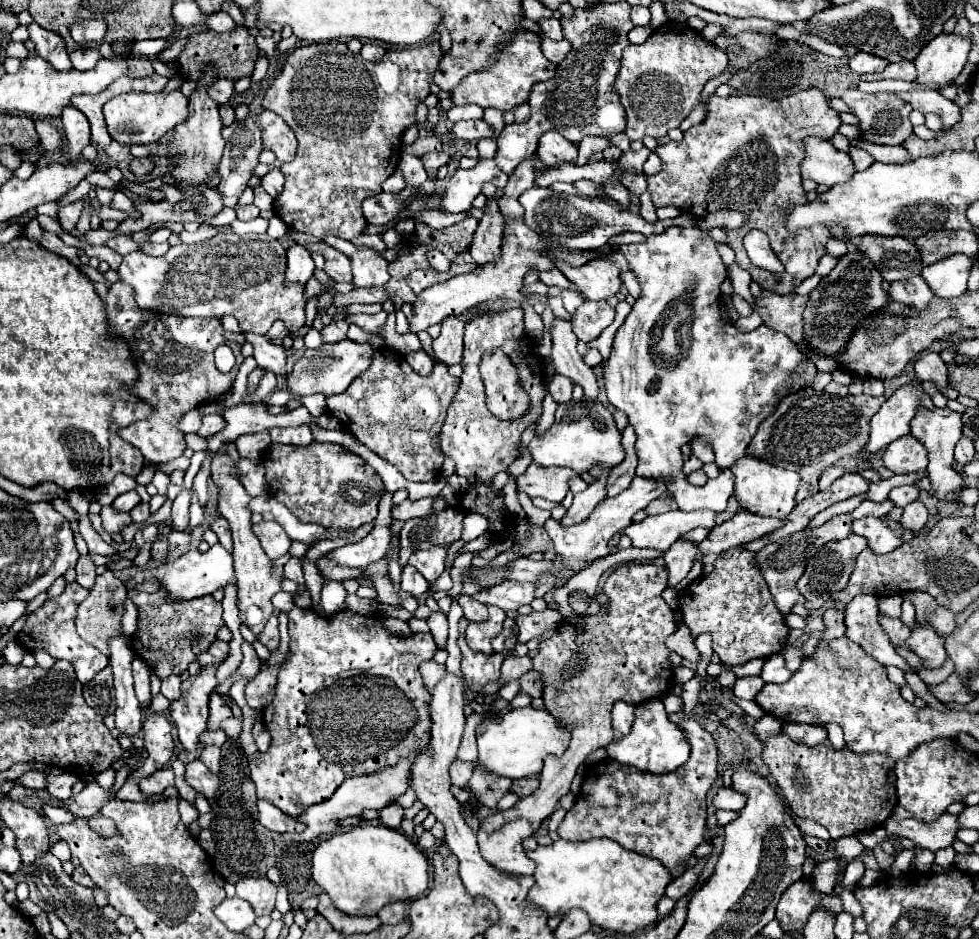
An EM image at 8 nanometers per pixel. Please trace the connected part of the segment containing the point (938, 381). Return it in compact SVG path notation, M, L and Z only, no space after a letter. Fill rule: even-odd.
M923 353L917 361L915 361L915 377L919 381L933 381L937 391L943 391L949 387L949 373L947 373L947 365L943 363L943 359L939 357L939 353Z

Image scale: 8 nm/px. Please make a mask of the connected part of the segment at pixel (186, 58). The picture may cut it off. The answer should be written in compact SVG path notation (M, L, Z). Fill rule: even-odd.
M235 27L231 33L207 31L207 33L191 35L183 53L177 59L177 65L179 65L179 73L183 79L199 81L199 77L207 65L213 65L217 69L217 77L241 79L241 77L249 77L253 73L257 57L259 57L259 49L255 45L255 39L249 35L249 31L245 27Z

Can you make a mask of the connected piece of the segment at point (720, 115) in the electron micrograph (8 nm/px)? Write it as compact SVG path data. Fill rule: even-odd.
M805 89L797 91L795 95L783 97L783 99L769 99L769 97L749 97L749 95L733 95L733 97L709 97L709 115L705 123L691 127L685 131L685 137L677 141L669 141L667 145L661 145L655 149L655 153L661 159L661 171L653 177L647 177L649 193L655 207L673 205L681 211L701 219L707 213L717 213L721 209L735 209L747 215L747 221L739 229L725 229L727 233L727 245L735 251L737 263L741 269L751 273L751 277L763 287L777 293L793 293L799 283L803 283L807 277L811 277L817 269L819 259L825 255L825 243L829 241L829 229L825 225L813 225L805 229L805 243L791 243L791 235L785 229L785 219L791 213L793 207L807 203L807 193L803 189L799 165L803 161L803 139L807 135L817 135L823 139L831 139L841 125L841 117L835 109L829 107L829 97L821 89ZM759 229L763 231L769 241L771 249L783 263L783 273L769 273L761 267L755 267L747 251L743 247L743 237L751 231Z

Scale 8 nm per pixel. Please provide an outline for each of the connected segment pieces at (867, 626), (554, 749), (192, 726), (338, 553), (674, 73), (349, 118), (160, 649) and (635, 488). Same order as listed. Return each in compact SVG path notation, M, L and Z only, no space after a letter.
M871 595L853 597L845 607L845 627L847 637L857 643L869 657L873 657L881 665L895 665L903 671L915 671L907 661L893 649L889 639L877 623L879 607L877 599Z
M523 707L513 709L511 713L503 715L501 723L485 723L485 733L477 739L479 745L479 759L477 765L487 769L489 773L503 775L509 779L521 779L539 775L543 769L543 759L547 755L561 755L571 739L567 727L563 727L547 709Z
M203 667L197 677L183 681L181 699L169 707L171 719L177 727L177 737L187 751L197 749L199 735L207 729L209 695L217 687L215 671L217 667Z
M383 493L383 501L379 505L379 515L375 519L375 529L371 535L367 535L363 541L355 545L345 545L341 549L335 549L327 557L339 561L341 565L351 565L365 569L369 563L381 561L387 557L389 545L391 545L391 531L387 523L391 521L391 493Z
M667 23L657 27L643 45L627 45L621 57L615 91L625 107L625 135L631 141L641 141L645 135L655 139L667 135L699 103L699 93L705 83L727 67L727 55L713 43L707 43L697 33L689 33L683 25Z
M341 41L297 47L287 57L287 63L269 85L261 103L263 109L281 115L299 141L297 157L291 163L281 165L285 187L273 203L275 215L291 229L319 239L335 235L351 241L361 235L367 225L361 201L379 195L381 183L395 171L401 155L401 133L415 125L415 109L429 95L429 85L433 83L433 73L437 71L441 57L437 41L425 47L389 49L377 63L369 63L361 59L359 53L351 53Z
M129 591L127 595L133 599L139 611L137 631L131 637L131 647L135 649L135 655L141 657L159 679L187 671L189 663L193 663L199 653L209 649L209 645L217 639L219 629L223 627L221 603L211 595L191 601L167 601L163 593L139 593L145 599L141 599L137 591Z
M633 477L631 485L629 485L623 493L619 493L619 495L613 497L613 499L601 501L601 505L599 505L583 523L579 523L579 525L561 527L559 521L555 521L555 519L549 517L543 527L547 529L547 533L549 533L549 537L551 537L551 541L553 541L555 557L563 561L563 567L561 567L561 571L557 571L557 573L543 573L543 575L535 581L535 597L543 599L549 591L563 587L571 575L575 575L577 571L585 569L591 561L609 555L607 543L611 541L611 537L617 535L617 533L621 533L627 525L631 525L631 517L633 517L637 511L645 509L653 499L661 497L661 495L665 495L665 493L667 493L667 481L665 481L665 479L659 481L659 479L647 479L647 477Z

